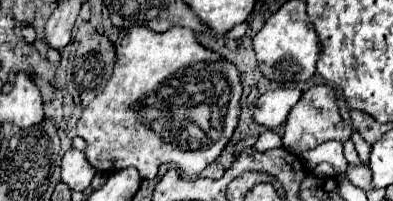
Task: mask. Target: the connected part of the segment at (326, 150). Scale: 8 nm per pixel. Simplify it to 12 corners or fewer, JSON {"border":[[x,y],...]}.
{"border":[[323,142],[307,150],[305,166],[313,170],[319,162],[329,162],[339,178],[347,168],[341,142]]}

